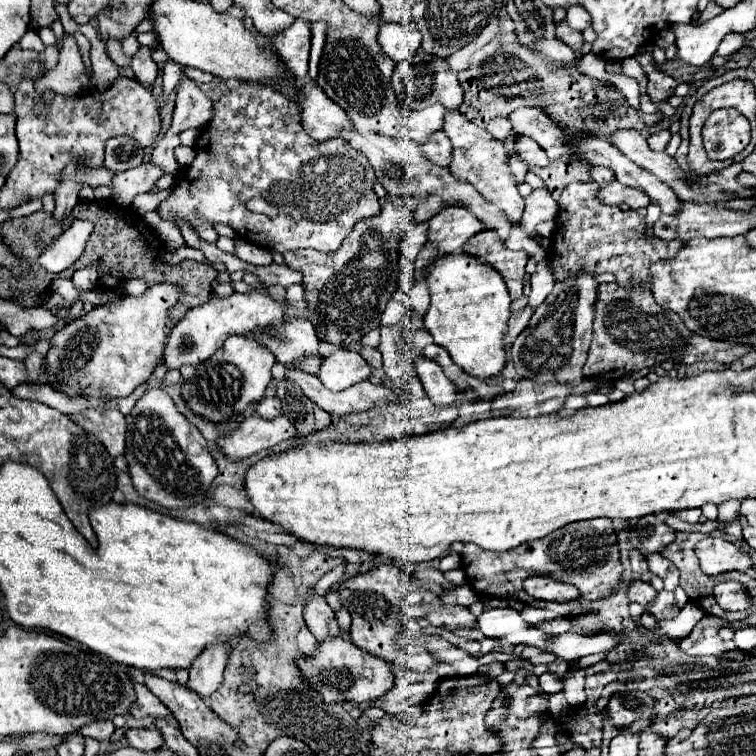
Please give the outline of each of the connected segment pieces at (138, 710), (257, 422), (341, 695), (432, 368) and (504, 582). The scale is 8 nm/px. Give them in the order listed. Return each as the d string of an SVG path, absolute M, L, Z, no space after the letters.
M135 682L135 692L137 692L137 702L135 708L131 708L131 716L133 718L167 718L167 720L175 720L173 714L169 712L169 708L157 698L153 696L143 684Z
M249 416L241 422L241 426L219 438L219 446L225 456L231 460L243 460L255 452L273 448L275 444L295 438L297 428L295 422L287 416L277 416L273 420L265 420L261 416Z
M347 638L321 642L319 654L311 656L311 658L301 658L299 668L301 668L307 684L311 684L311 688L315 688L319 692L321 700L327 704L329 702L347 702L347 700L355 702L355 704L371 702L371 700L377 700L379 696L383 696L385 692L389 692L395 684L395 674L391 672L391 666L387 662L353 646Z
M415 356L415 366L417 366L423 388L435 406L447 408L455 404L457 388L447 380L447 376L443 374L437 362L427 360L425 356Z
M607 518L569 524L559 532L551 532L543 540L533 540L521 544L519 548L511 548L507 552L487 552L477 544L463 544L463 570L471 588L485 598L517 598L535 608L547 608L559 612L563 618L573 616L571 602L543 602L531 598L523 588L523 580L529 576L551 576L559 582L573 584L581 592L581 600L601 600L609 598L619 590L623 580L623 568L617 550L617 538L613 530L613 522Z

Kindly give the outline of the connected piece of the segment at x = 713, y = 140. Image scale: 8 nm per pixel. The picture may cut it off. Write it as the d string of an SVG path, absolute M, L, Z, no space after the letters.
M733 108L715 110L703 126L703 144L711 160L727 160L737 156L749 138L747 118Z

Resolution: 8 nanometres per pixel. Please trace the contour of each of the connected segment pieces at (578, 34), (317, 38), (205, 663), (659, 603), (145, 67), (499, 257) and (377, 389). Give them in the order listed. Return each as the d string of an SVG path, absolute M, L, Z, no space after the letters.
M563 20L563 22L559 22L557 28L555 28L555 38L559 38L561 42L565 42L565 44L575 52L575 60L577 60L577 62L583 58L583 44L585 44L585 40L583 40L583 32L581 32L581 30L569 28L569 26L565 24L565 20Z
M313 22L311 24L311 60L309 60L309 78L317 78L317 70L319 70L319 60L323 54L323 46L327 40L327 22Z
M215 644L215 648L207 648L207 652L203 652L203 656L199 656L199 660L195 660L195 664L191 666L187 688L203 698L219 690L229 650L229 644Z
M662 590L657 593L655 604L651 604L651 608L647 608L647 610L649 610L657 620L661 620L663 616L659 613L666 612L669 608L676 606L674 592Z
M159 40L153 46L139 46L139 50L137 50L137 54L133 56L133 62L131 62L131 68L137 76L137 80L145 86L151 86L157 78L157 72L159 72L159 66L151 58L151 52L157 50L157 48L161 48Z
M495 230L477 232L473 238L465 242L461 250L469 256L475 256L479 262L495 268L503 276L511 292L511 300L523 296L523 288L525 288L523 276L525 276L525 264L529 260L525 252L513 252L505 248L505 244L499 240Z
M289 368L285 372L285 378L289 382L299 384L299 388L309 396L317 406L321 406L331 416L347 416L351 412L365 412L371 410L377 402L397 402L397 396L387 390L381 384L371 384L369 380L363 380L343 392L331 392L323 388L321 380L317 376L305 374L301 370Z

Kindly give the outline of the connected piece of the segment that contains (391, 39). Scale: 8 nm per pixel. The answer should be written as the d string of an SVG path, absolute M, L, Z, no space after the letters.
M383 22L379 28L379 44L391 60L409 60L421 46L421 32L417 26Z

